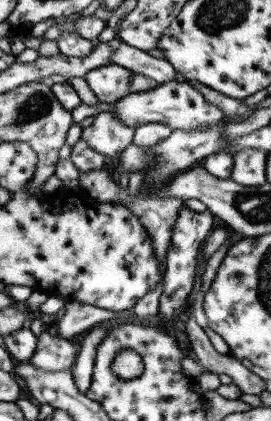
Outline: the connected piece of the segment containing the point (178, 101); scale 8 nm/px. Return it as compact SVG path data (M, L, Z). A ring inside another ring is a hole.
M176 79L166 83L156 84L152 89L139 91L120 96L118 100L112 102L114 110L112 117L120 121L124 127L132 129L138 128L145 123L164 123L170 129L192 130L194 128L204 128L214 126L214 124L225 123L223 113L212 103L208 103L200 91L188 85L188 81L178 82Z

